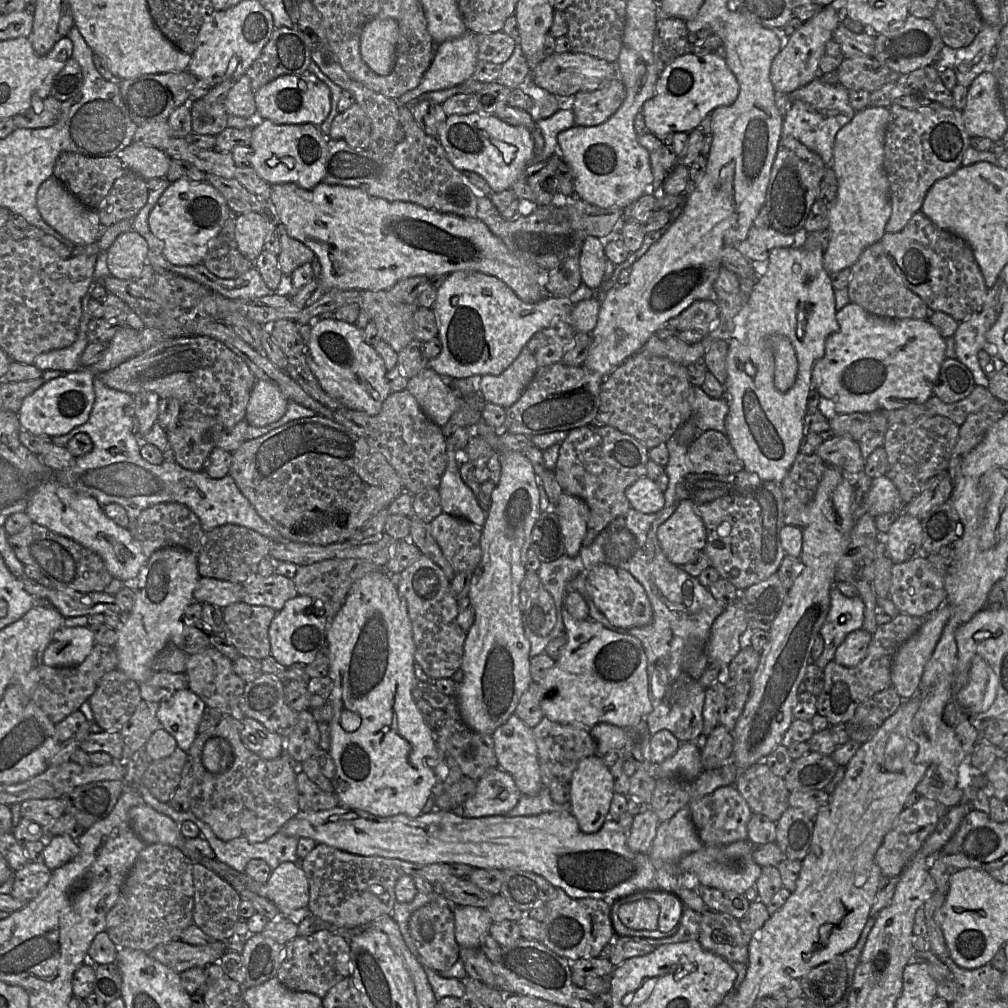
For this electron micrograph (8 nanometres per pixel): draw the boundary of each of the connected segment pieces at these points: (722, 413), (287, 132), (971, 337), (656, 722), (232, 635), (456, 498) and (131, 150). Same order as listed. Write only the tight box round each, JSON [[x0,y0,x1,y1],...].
[[688,385,729,434],[251,117,329,191],[952,277,1005,388],[579,435,725,747],[223,601,276,660],[438,435,486,527],[118,143,172,181]]

